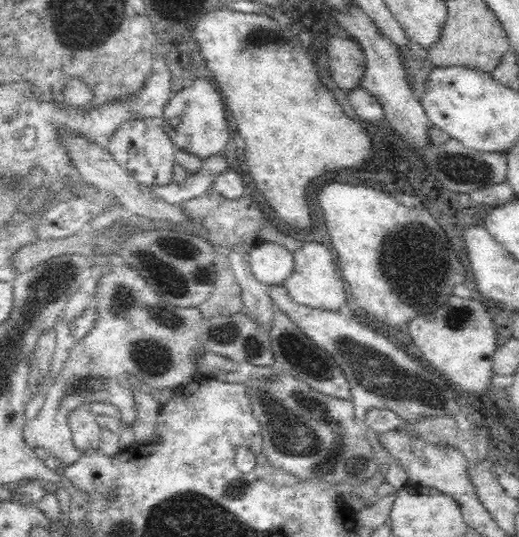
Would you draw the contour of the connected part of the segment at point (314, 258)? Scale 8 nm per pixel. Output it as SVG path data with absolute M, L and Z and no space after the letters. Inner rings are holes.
M305 242L291 252L293 256L293 270L289 272L287 278L281 280L281 286L287 290L287 294L291 298L295 298L299 304L311 306L311 308L331 308L331 310L339 310L343 304L351 304L345 298L345 290L343 290L343 280L337 272L337 266L333 262L333 252L331 248L317 244L317 242Z

